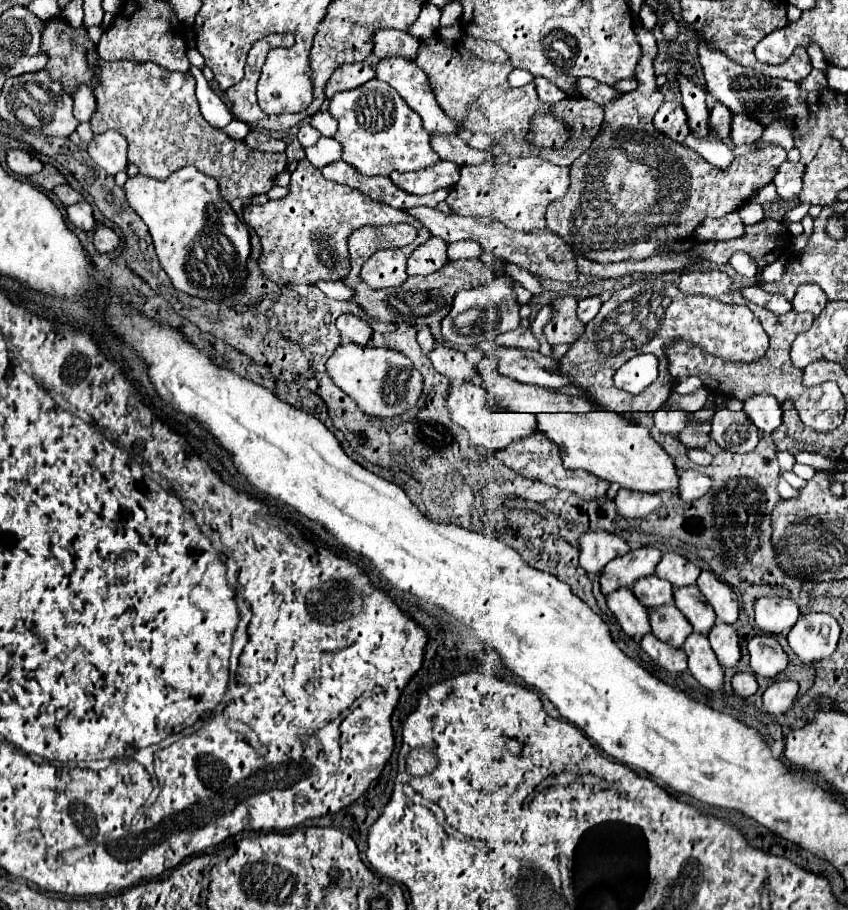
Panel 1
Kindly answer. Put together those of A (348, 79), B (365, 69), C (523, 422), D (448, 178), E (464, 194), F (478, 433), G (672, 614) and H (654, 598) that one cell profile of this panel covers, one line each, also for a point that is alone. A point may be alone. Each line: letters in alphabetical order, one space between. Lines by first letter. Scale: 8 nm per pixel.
A B
C F
D
E
G
H

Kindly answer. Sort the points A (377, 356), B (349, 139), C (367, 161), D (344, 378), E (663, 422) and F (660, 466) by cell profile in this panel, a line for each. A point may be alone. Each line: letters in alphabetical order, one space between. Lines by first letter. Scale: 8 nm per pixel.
A D
B C
E
F

